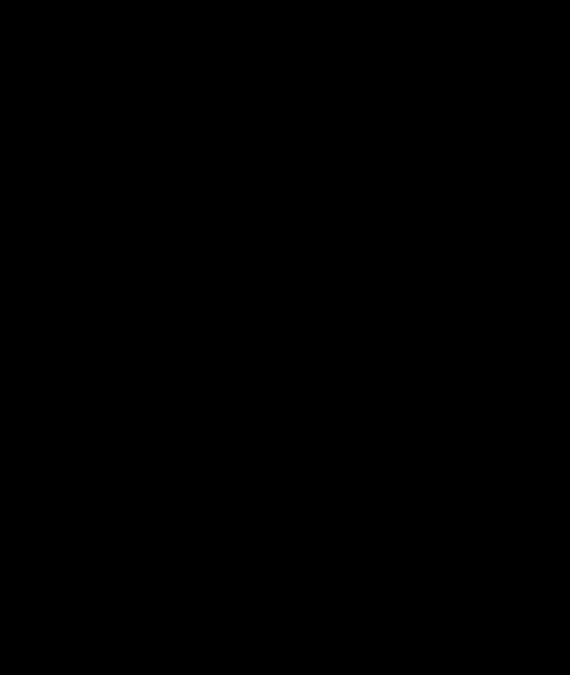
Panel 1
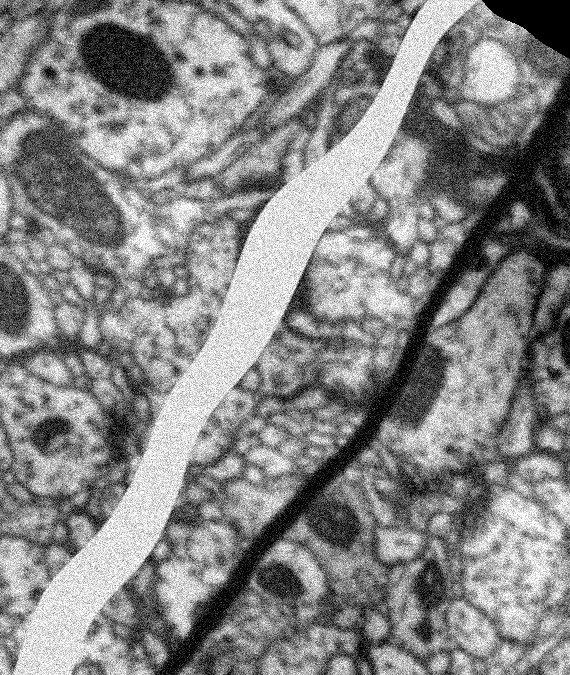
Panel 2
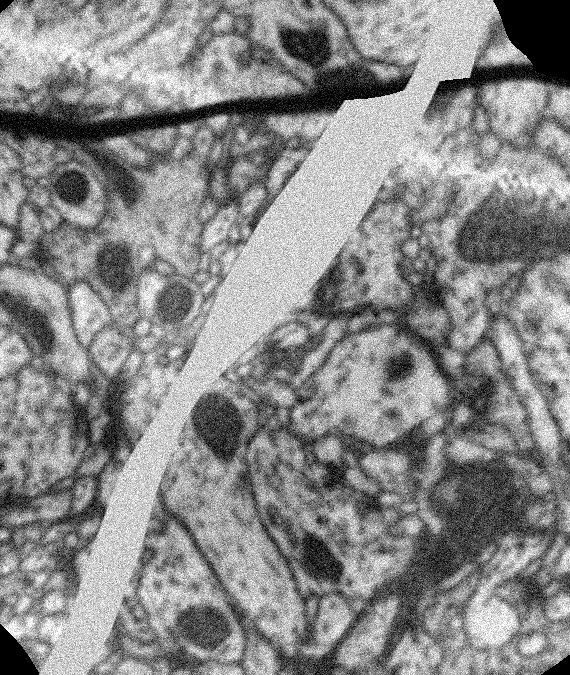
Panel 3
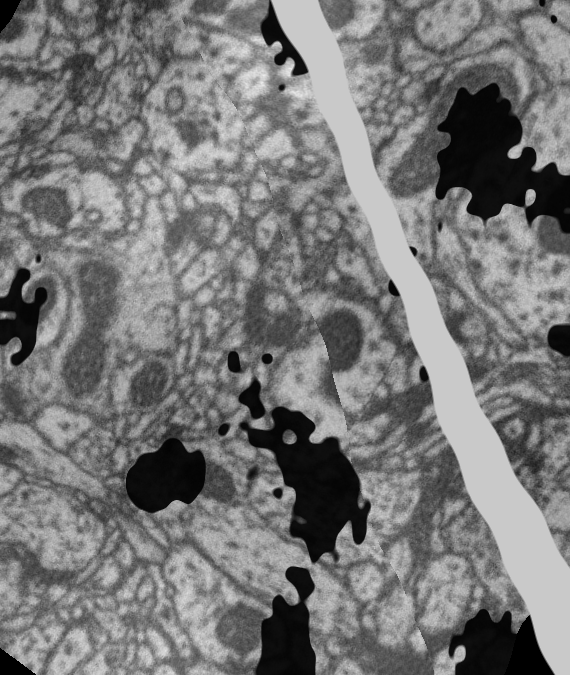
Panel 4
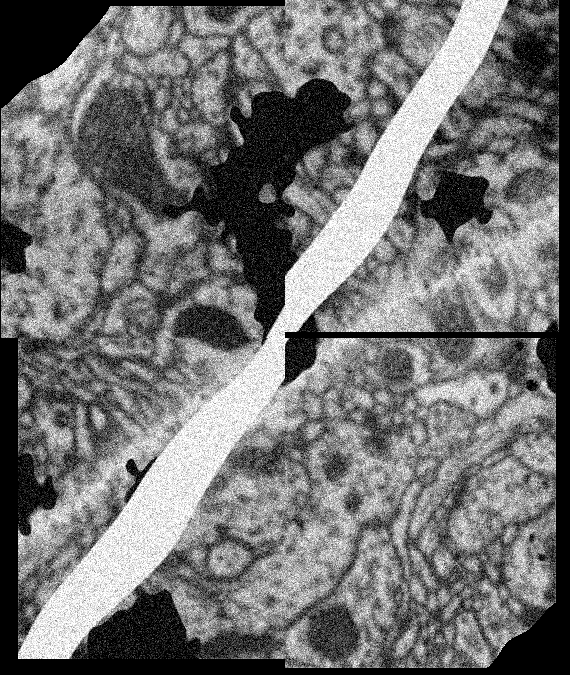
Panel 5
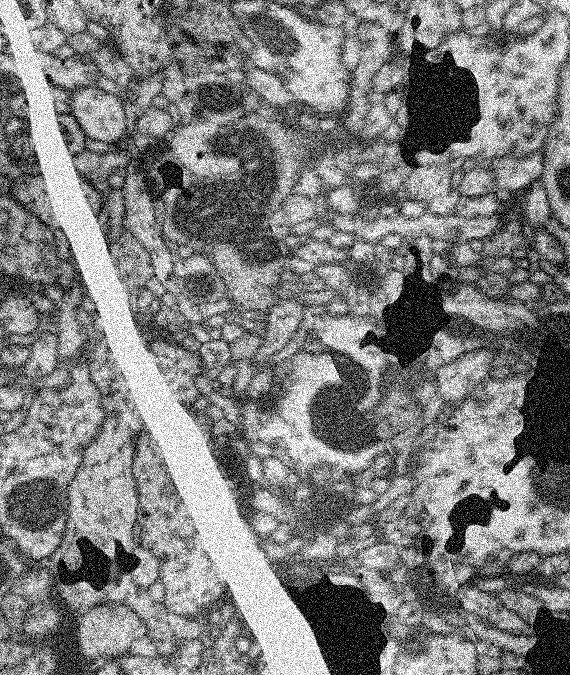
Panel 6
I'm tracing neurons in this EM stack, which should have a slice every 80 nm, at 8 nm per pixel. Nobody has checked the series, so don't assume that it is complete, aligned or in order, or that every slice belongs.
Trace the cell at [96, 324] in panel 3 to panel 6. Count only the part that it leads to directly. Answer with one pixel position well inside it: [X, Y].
[141, 219]

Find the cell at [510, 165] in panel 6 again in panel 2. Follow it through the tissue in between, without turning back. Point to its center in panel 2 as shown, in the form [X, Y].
[47, 366]

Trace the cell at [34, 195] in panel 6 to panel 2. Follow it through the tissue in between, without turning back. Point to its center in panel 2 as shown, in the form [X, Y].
[475, 632]

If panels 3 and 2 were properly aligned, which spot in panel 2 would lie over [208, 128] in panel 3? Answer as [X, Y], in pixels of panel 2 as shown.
[185, 497]

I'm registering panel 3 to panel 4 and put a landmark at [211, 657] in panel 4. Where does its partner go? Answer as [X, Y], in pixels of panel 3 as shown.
[168, 644]

